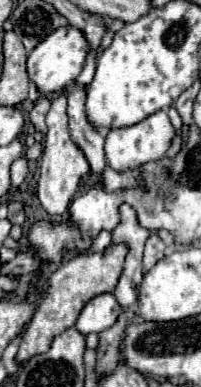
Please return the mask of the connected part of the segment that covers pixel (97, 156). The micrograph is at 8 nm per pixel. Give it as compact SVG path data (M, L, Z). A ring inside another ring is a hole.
M72 83L64 89L64 95L68 99L68 131L74 143L82 149L86 161L90 163L90 171L102 179L102 171L106 167L106 157L104 157L104 137L88 123L86 119L86 109L84 109L84 99L86 99L86 89L80 83Z

